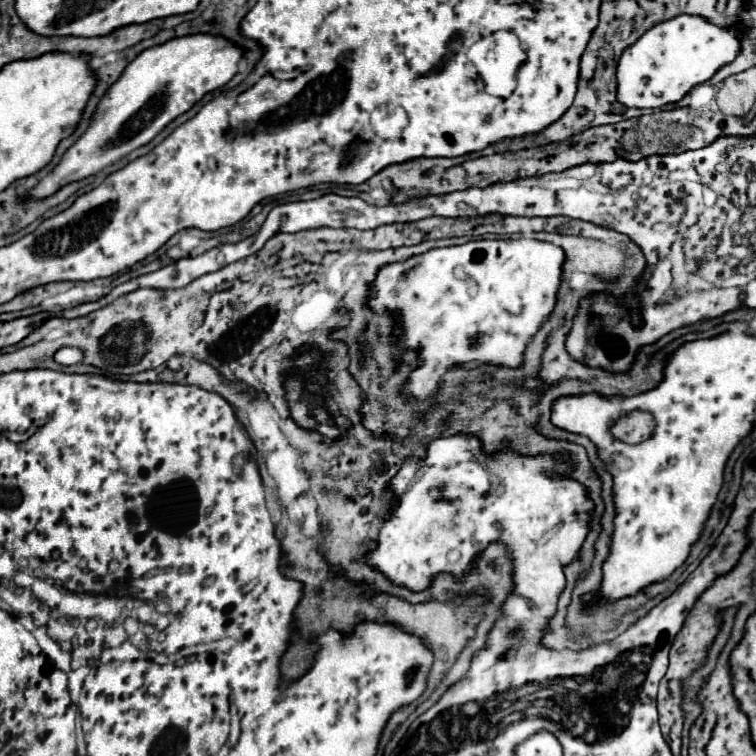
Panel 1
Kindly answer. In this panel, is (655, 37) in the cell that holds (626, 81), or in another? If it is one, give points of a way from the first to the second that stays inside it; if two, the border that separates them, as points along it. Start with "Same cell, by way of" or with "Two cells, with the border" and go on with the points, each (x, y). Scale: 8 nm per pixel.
Same cell, by way of (637, 59)

